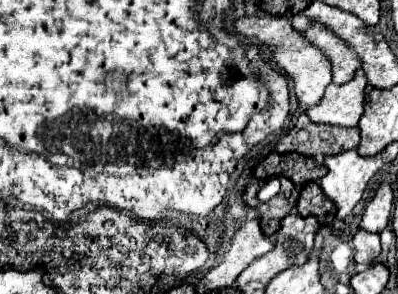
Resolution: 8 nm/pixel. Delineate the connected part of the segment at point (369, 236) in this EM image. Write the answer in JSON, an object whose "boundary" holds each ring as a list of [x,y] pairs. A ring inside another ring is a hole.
{"boundary":[[[358,229],[358,233],[352,239],[352,245],[356,265],[364,269],[380,255],[380,233],[368,233],[364,229]]]}

